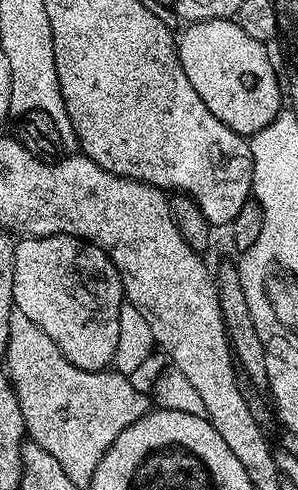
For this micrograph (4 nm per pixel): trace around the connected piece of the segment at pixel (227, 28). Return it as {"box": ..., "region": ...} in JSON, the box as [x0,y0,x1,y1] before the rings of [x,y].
{"box":[178,17,270,87],"region":[[[226,17],[185,24],[178,37],[178,48],[190,87],[236,87],[236,71],[250,71],[250,63],[266,63],[270,56],[265,42],[250,39],[238,22]]]}

